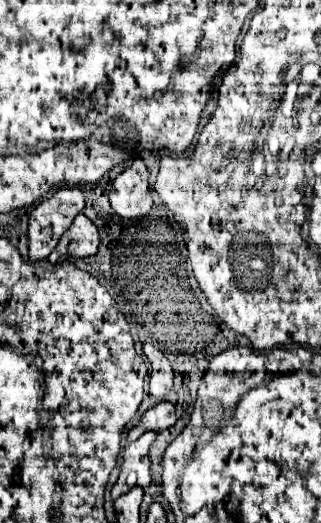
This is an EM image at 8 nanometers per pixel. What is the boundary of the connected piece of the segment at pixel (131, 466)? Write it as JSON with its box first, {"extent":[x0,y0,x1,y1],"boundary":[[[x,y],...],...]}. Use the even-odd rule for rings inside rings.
{"extent":[112,432,156,498],"boundary":[[[144,432],[136,442],[130,442],[124,448],[124,462],[120,476],[116,484],[112,486],[112,498],[122,496],[134,486],[150,486],[152,476],[150,476],[150,458],[148,458],[148,448],[154,442],[156,434],[154,432]]]}

